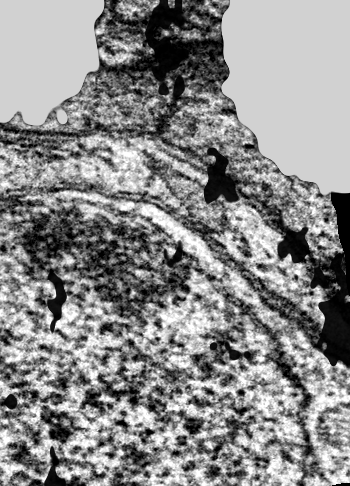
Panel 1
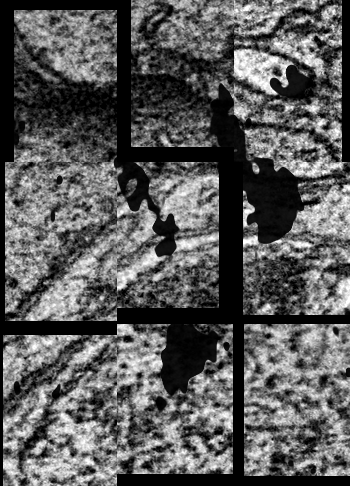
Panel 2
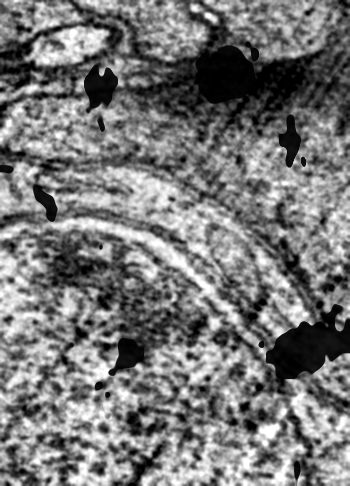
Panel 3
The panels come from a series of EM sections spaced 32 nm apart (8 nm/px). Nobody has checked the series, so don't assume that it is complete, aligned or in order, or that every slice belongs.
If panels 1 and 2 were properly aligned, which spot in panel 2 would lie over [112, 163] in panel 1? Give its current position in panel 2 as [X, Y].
[199, 201]

